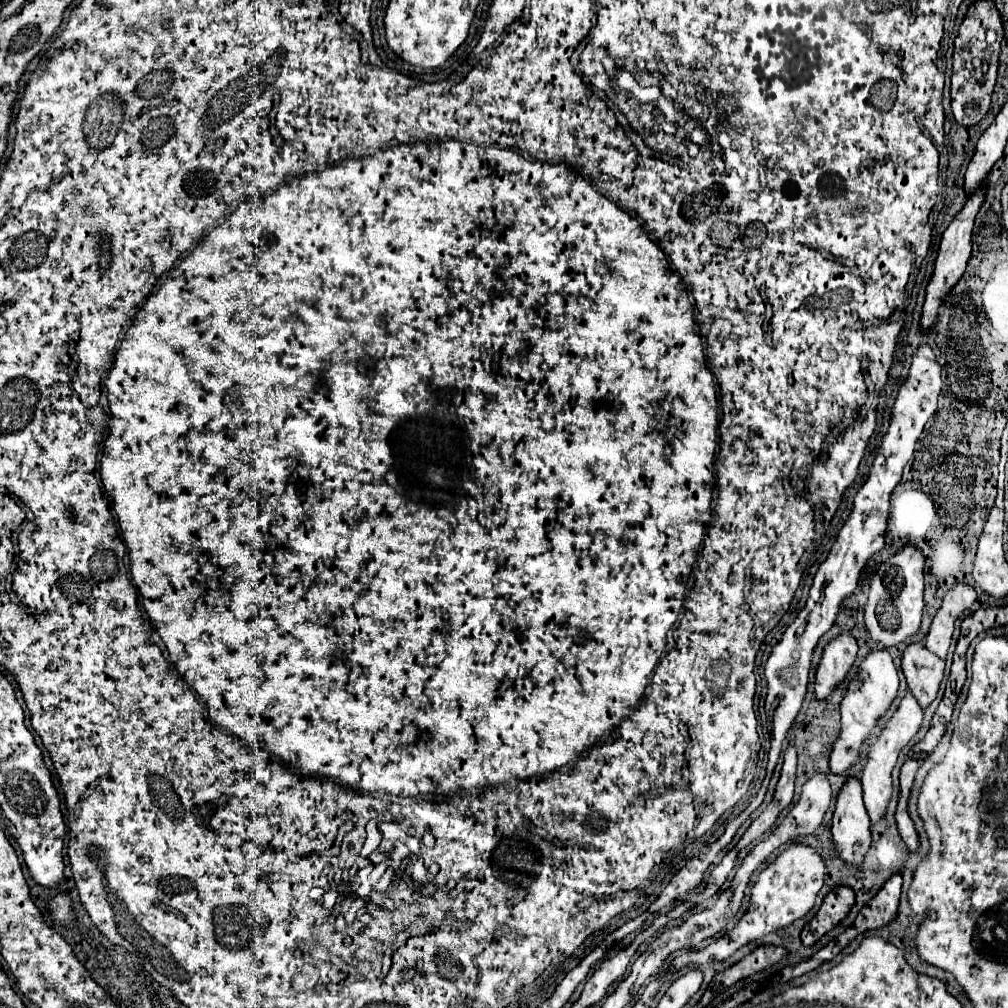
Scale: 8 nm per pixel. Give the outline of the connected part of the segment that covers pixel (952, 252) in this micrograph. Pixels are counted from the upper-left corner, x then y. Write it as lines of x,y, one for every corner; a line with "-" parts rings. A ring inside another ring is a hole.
985,184
983,188
979,188
979,194
975,196
967,196
961,212
955,216
955,220
947,226
947,230
943,232
943,238
941,238
941,246
939,246
939,254
937,254
937,260
935,260
935,272
933,272
933,278
927,286
927,298
925,298
925,306
923,306
923,328
931,328
937,320
937,310
941,308
945,296
949,294
949,290
957,284
957,280
961,278
961,274
965,272
965,266
967,266
967,260
971,256
971,232
973,232
973,224
975,224
975,216
985,200

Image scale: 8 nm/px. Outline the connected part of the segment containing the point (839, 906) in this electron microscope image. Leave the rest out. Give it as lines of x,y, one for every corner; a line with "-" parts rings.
835,886
825,896
815,918
807,922
805,926
807,930
801,936
803,946
813,946
821,938
821,932
829,932
831,928
835,928
847,916
853,904
855,904
855,892
849,886

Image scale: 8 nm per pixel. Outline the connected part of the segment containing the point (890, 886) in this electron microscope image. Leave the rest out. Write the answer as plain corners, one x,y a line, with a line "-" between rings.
893,874
883,884
879,894
875,894
875,898
871,898
861,910
861,914
865,916
865,928
881,928
889,920
893,920
897,916
899,894
901,894
901,876

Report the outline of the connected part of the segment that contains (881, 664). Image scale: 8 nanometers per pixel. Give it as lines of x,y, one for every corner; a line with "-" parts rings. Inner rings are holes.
871,650
859,664
855,678
849,682
847,692
841,700
841,728
833,748
829,752
829,768
831,772
845,772
855,764
855,758
861,750
863,740
875,728
875,722
889,710
891,702
897,696
899,676
897,668
887,650

